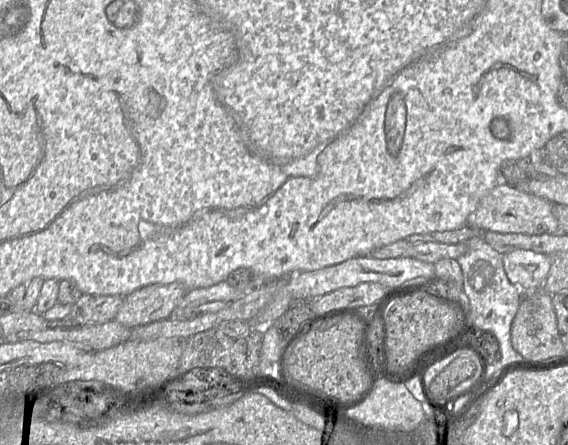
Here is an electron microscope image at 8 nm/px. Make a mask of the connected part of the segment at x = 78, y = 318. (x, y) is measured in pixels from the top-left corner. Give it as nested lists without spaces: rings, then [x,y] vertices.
[[[83,293],[81,298],[72,305],[70,312],[70,320],[75,324],[101,324],[116,318],[121,308],[121,297],[126,296],[110,296],[110,295],[91,295]]]

